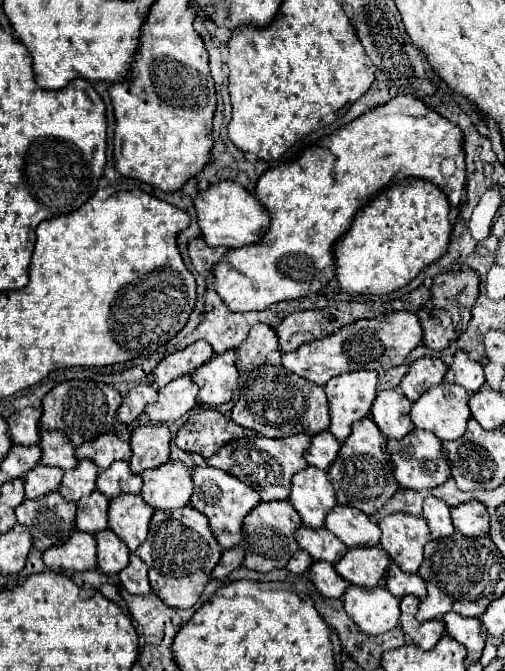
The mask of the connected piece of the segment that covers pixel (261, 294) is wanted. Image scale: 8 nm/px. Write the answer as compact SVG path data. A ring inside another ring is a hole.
M397 96L391 102L365 112L335 134L305 149L297 160L283 162L267 170L257 182L255 196L269 210L271 228L261 242L231 250L215 266L215 292L233 312L259 312L275 302L321 292L329 280L335 278L333 246L349 230L357 210L381 190L403 178L423 178L437 184L447 194L451 206L459 206L465 188L465 152L461 128L413 96Z

